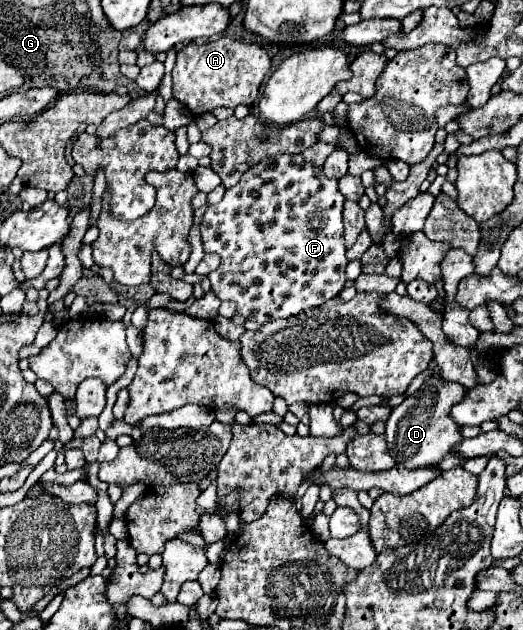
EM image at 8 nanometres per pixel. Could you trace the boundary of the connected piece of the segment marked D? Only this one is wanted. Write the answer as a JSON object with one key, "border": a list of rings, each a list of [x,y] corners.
{"border":[[[431,378],[431,386],[423,384],[415,394],[405,398],[403,404],[393,408],[385,430],[391,456],[407,470],[431,466],[443,456],[447,456],[447,448],[461,440],[459,426],[449,418],[449,410],[455,402],[463,400],[465,394],[467,390],[459,388],[459,384],[441,382],[441,378]]]}

